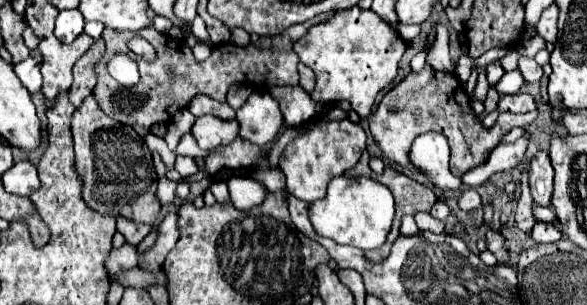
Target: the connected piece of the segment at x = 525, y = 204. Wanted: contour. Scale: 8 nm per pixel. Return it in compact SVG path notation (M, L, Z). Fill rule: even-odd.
M523 174L521 198L519 198L519 206L517 206L517 228L521 228L525 234L529 234L533 224L535 224L533 200L531 200L531 194L527 192L527 174Z

